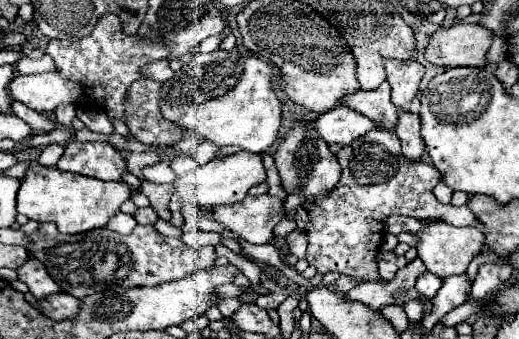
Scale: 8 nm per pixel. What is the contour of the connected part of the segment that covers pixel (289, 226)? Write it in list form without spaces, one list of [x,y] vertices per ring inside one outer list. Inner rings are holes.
[[[283,217],[283,219],[275,225],[275,235],[277,235],[277,237],[285,237],[285,235],[289,235],[289,233],[295,231],[295,229],[297,229],[297,223],[295,223],[293,219]]]

